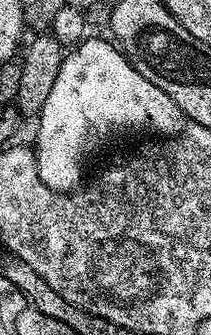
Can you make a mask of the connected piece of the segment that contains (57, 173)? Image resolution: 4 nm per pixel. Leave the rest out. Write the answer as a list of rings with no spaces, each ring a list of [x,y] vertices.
[[[89,36],[78,42],[62,57],[59,76],[55,76],[55,85],[51,87],[47,104],[43,104],[36,122],[35,153],[39,176],[53,190],[69,192],[82,181],[81,165],[85,162],[85,154],[91,153],[113,129],[125,130],[128,126],[150,126],[153,130],[173,132],[182,125],[183,115],[175,100],[171,100],[171,96],[163,92],[163,88],[155,88],[155,84],[151,84],[147,76],[140,74],[112,41],[104,42],[101,38]]]

